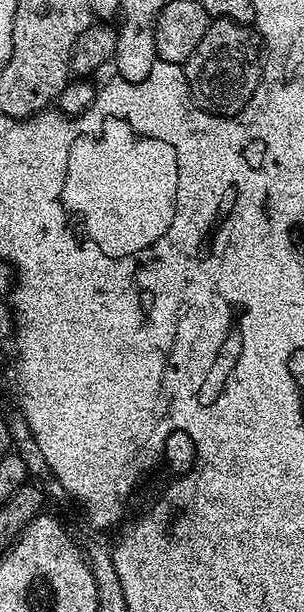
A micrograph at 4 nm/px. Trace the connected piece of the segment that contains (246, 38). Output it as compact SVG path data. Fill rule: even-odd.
M211 19L204 38L200 38L200 46L196 46L196 50L187 58L184 71L191 97L199 108L221 110L226 114L241 112L243 106L252 98L252 94L262 77L260 40L255 29L244 24L237 24L231 20Z

